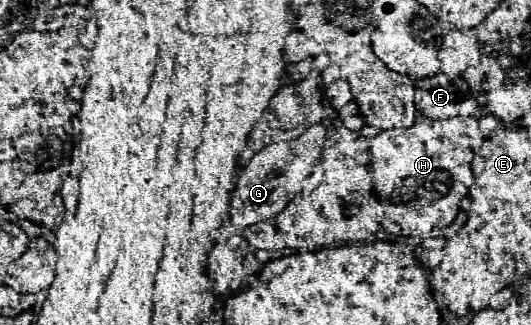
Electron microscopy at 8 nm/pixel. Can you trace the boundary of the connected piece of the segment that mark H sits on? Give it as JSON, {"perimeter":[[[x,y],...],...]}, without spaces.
{"perimeter":[[[454,116],[446,120],[418,118],[414,126],[404,130],[378,132],[370,150],[374,152],[374,174],[380,186],[380,200],[386,206],[384,228],[396,234],[396,224],[408,236],[424,240],[436,236],[454,220],[460,198],[472,184],[470,160],[474,158],[482,138],[474,116]]]}

